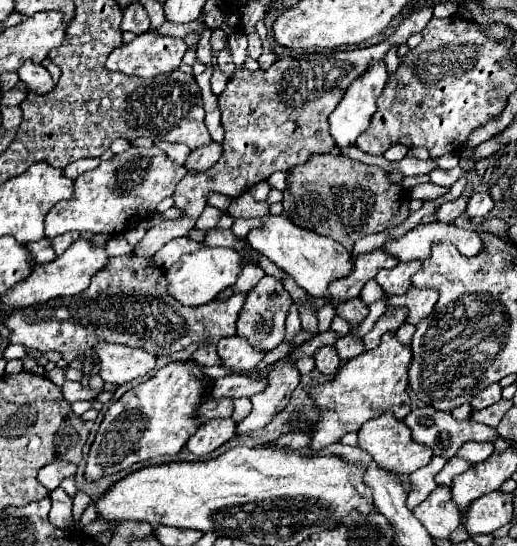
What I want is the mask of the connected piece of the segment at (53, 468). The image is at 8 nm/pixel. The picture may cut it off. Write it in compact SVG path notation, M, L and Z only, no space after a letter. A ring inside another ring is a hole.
M53 461L45 467L41 467L39 475L37 475L37 481L41 485L45 485L49 491L53 491L55 487L59 487L59 483L65 479L65 477L71 477L75 475L77 471L77 465L73 463L65 463L65 461Z

